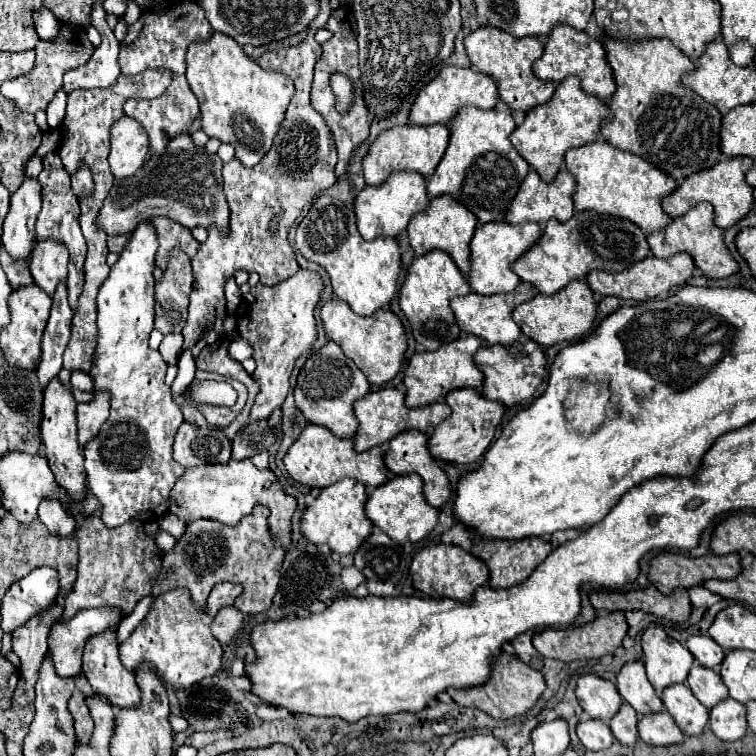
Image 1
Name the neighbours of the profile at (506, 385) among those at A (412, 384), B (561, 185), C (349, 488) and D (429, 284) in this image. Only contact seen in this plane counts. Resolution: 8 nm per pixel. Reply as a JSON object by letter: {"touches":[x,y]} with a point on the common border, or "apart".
{"A":{"touches":[479,367]},"B":"apart","C":"apart","D":"apart"}

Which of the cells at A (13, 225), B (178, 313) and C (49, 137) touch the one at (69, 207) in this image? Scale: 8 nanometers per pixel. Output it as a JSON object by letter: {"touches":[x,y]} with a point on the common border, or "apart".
{"A":{"touches":[41,207]},"B":"apart","C":{"touches":[48,153]}}

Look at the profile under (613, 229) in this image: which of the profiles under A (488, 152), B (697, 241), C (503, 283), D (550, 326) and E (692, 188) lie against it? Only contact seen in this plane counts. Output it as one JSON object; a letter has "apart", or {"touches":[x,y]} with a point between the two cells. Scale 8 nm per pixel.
{"A":"apart","B":{"touches":[648,244]},"C":{"touches":[524,253]},"D":{"touches":[562,288]},"E":"apart"}

